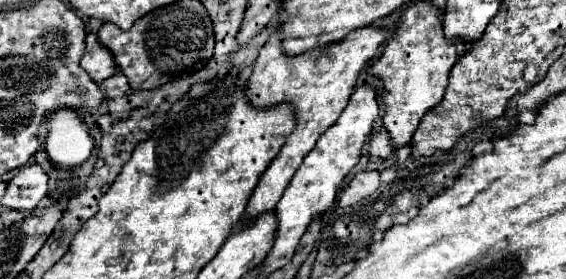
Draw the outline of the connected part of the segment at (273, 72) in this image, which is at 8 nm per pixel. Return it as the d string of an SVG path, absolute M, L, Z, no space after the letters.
M359 28L349 32L345 38L327 44L323 48L313 48L309 52L303 52L299 56L285 56L281 52L281 40L279 32L273 30L267 44L259 50L259 56L253 64L253 74L247 82L247 102L251 106L265 110L267 106L287 104L291 106L295 114L295 132L287 136L285 146L281 148L281 154L271 162L267 172L259 178L259 184L245 208L243 220L251 220L257 214L265 214L275 210L277 202L281 200L285 188L289 186L293 174L301 166L303 158L309 154L309 150L317 144L319 136L335 124L339 114L345 110L349 96L355 90L355 82L359 78L361 68L375 56L377 48L385 40L387 32L381 28Z

